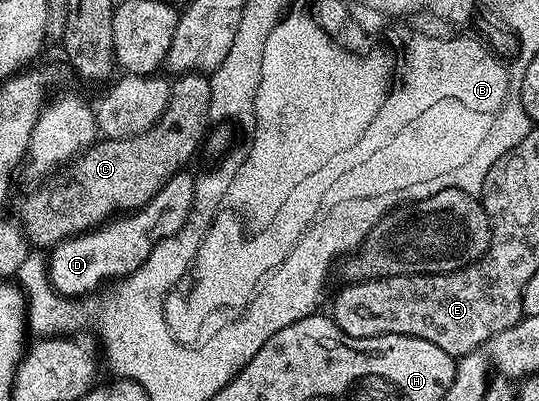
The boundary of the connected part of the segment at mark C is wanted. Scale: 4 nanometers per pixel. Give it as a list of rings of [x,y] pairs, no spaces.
[[[192,72],[180,74],[171,82],[171,99],[165,108],[165,112],[145,132],[128,138],[103,138],[96,140],[82,154],[68,162],[58,172],[51,174],[42,184],[36,185],[35,190],[23,202],[23,218],[21,225],[26,233],[27,241],[32,247],[54,248],[67,238],[73,238],[76,234],[85,234],[96,226],[132,210],[139,210],[173,175],[180,173],[183,166],[204,145],[209,134],[207,125],[211,122],[211,79],[206,73]]]

